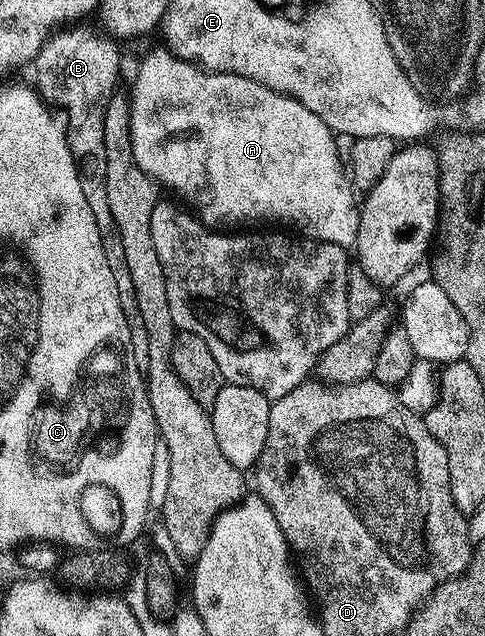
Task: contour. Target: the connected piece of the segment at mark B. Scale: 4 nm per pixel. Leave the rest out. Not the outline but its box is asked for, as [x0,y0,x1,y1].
[34,26,148,358]

